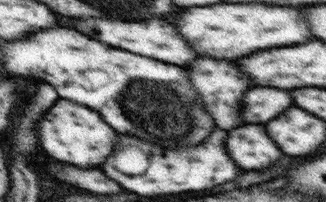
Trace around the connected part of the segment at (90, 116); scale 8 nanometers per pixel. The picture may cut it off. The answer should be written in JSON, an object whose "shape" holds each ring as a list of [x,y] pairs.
{"shape":[[[59,100],[59,104],[55,104],[47,116],[43,116],[43,128],[39,128],[39,136],[43,136],[43,150],[51,158],[79,168],[103,164],[117,142],[117,134],[99,118],[97,112],[69,100]]]}

